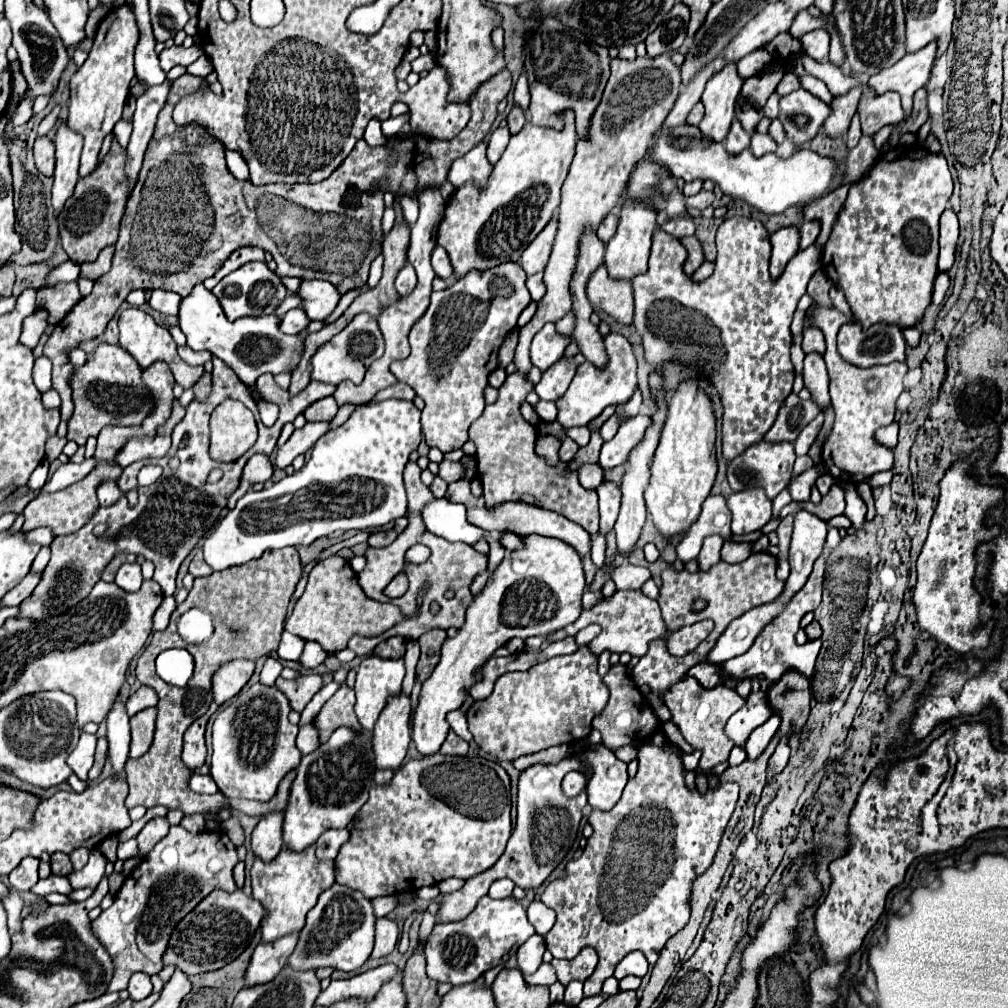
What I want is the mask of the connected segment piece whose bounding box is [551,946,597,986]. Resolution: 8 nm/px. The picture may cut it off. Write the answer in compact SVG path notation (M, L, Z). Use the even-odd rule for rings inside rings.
M587 946L573 960L551 960L551 964L557 970L559 982L567 986L571 980L587 980L593 974L597 966L597 952Z

